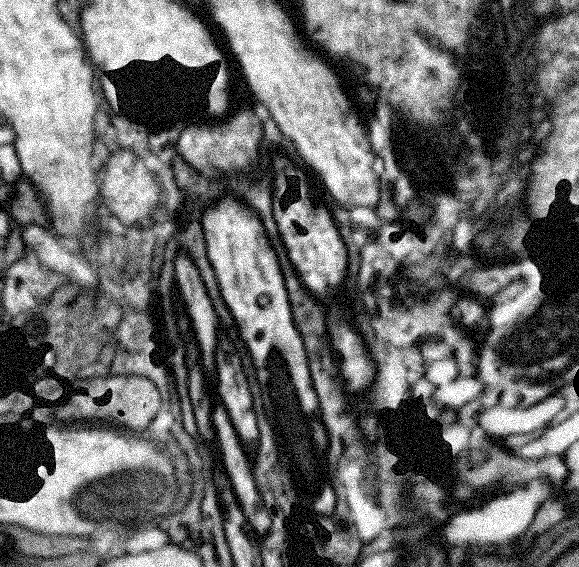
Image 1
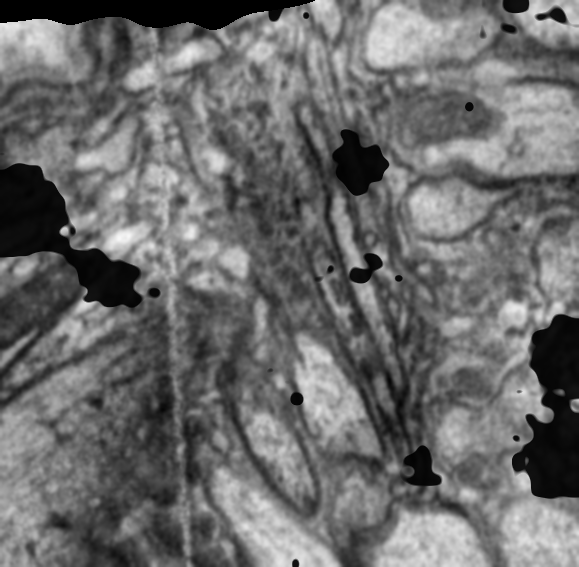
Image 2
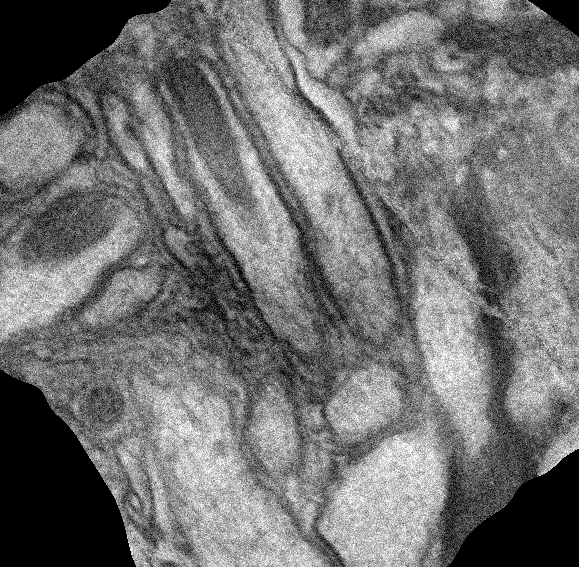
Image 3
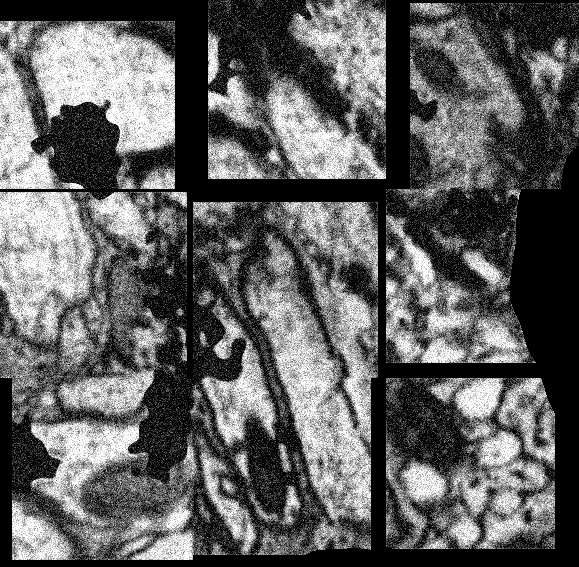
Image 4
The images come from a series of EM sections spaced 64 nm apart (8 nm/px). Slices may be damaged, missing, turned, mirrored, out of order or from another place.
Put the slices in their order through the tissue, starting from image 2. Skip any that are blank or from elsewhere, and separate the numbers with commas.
2, 1, 3, 4

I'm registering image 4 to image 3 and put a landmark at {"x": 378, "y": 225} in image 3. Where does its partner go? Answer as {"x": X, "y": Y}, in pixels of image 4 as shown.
{"x": 311, "y": 277}

